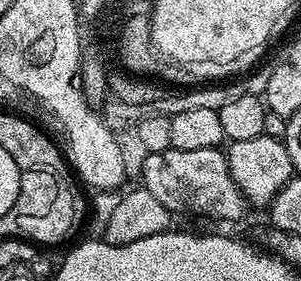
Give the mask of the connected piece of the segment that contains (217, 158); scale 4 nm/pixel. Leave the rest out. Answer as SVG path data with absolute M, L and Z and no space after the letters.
M170 148L148 154L139 179L143 189L151 192L151 196L174 215L198 214L201 218L237 222L247 211L243 192L235 184L226 151L221 148L199 148L192 152Z

